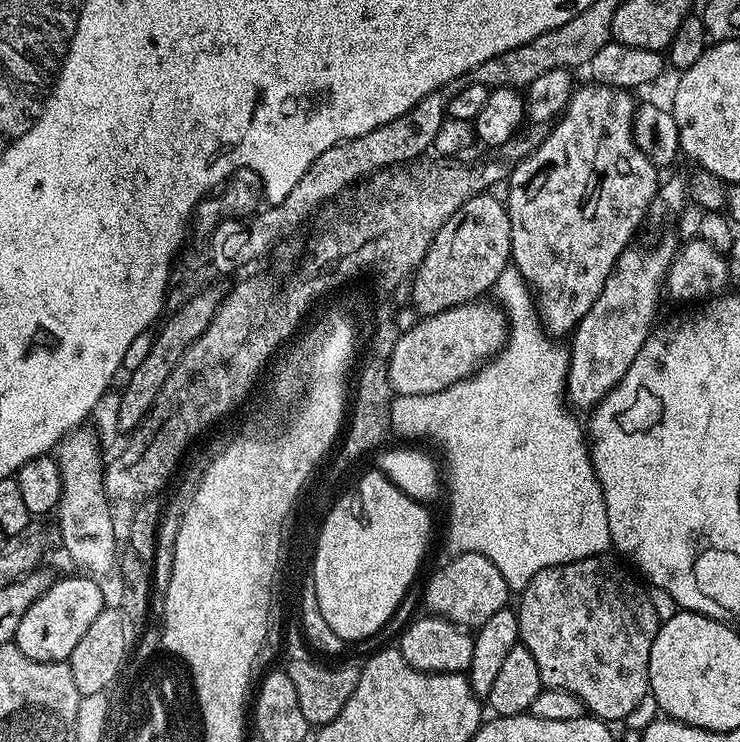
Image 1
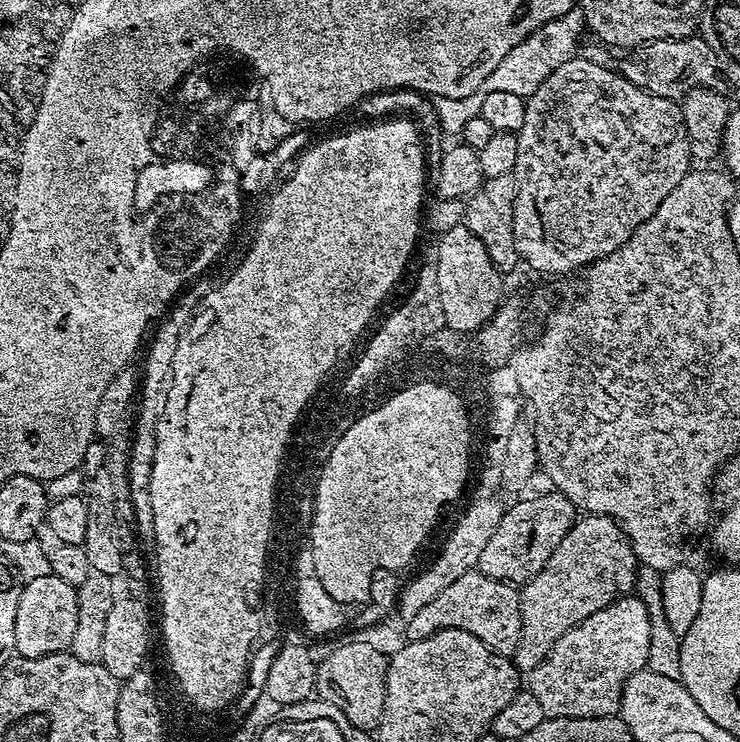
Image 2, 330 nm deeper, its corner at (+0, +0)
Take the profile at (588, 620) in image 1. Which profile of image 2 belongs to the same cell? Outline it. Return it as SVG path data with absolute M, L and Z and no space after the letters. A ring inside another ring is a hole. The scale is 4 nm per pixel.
M629 594L616 603L611 604L609 608L602 609L598 614L590 614L590 618L586 618L578 626L574 626L570 630L566 630L566 634L562 634L562 638L558 638L558 642L554 642L554 646L550 650L550 654L545 658L537 668L530 673L530 690L534 694L534 698L538 698L539 705L542 706L545 717L557 720L558 718L566 718L567 720L577 720L578 718L609 718L615 717L620 710L620 699L622 698L622 690L626 686L626 682L630 682L630 678L634 678L634 674L645 671L648 667L647 656L650 654L650 622L647 616L646 606L635 594Z

